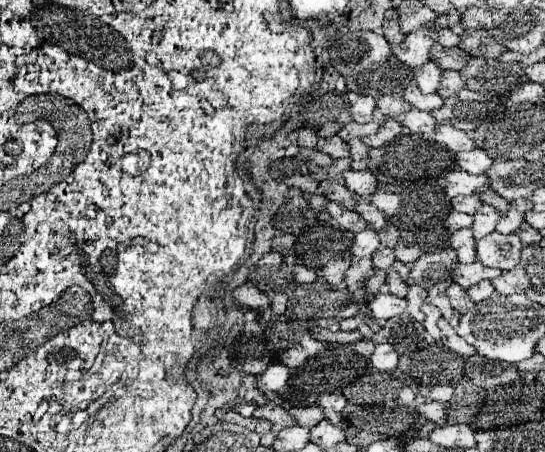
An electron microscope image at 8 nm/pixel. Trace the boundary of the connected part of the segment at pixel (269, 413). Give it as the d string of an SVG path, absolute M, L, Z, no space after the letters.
M274 405L274 407L256 407L256 411L252 413L254 417L260 417L260 419L268 419L274 427L290 427L290 425L296 425L296 419L282 407Z

